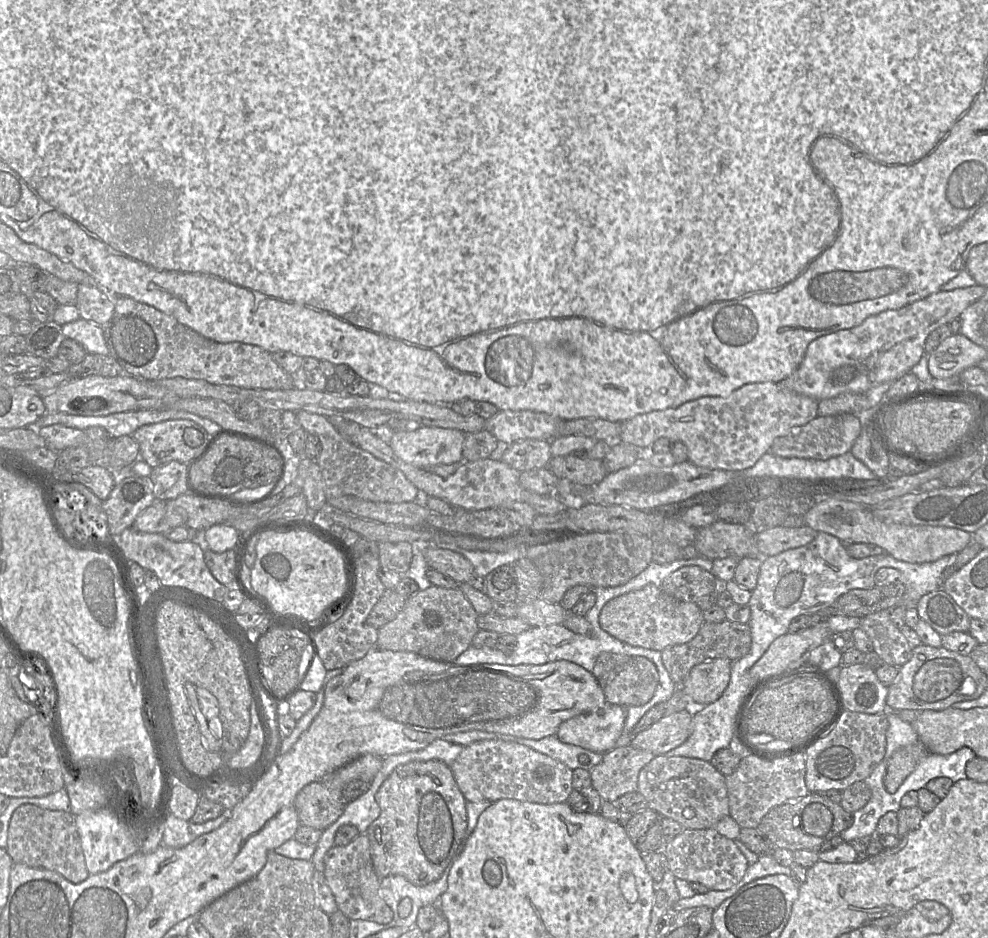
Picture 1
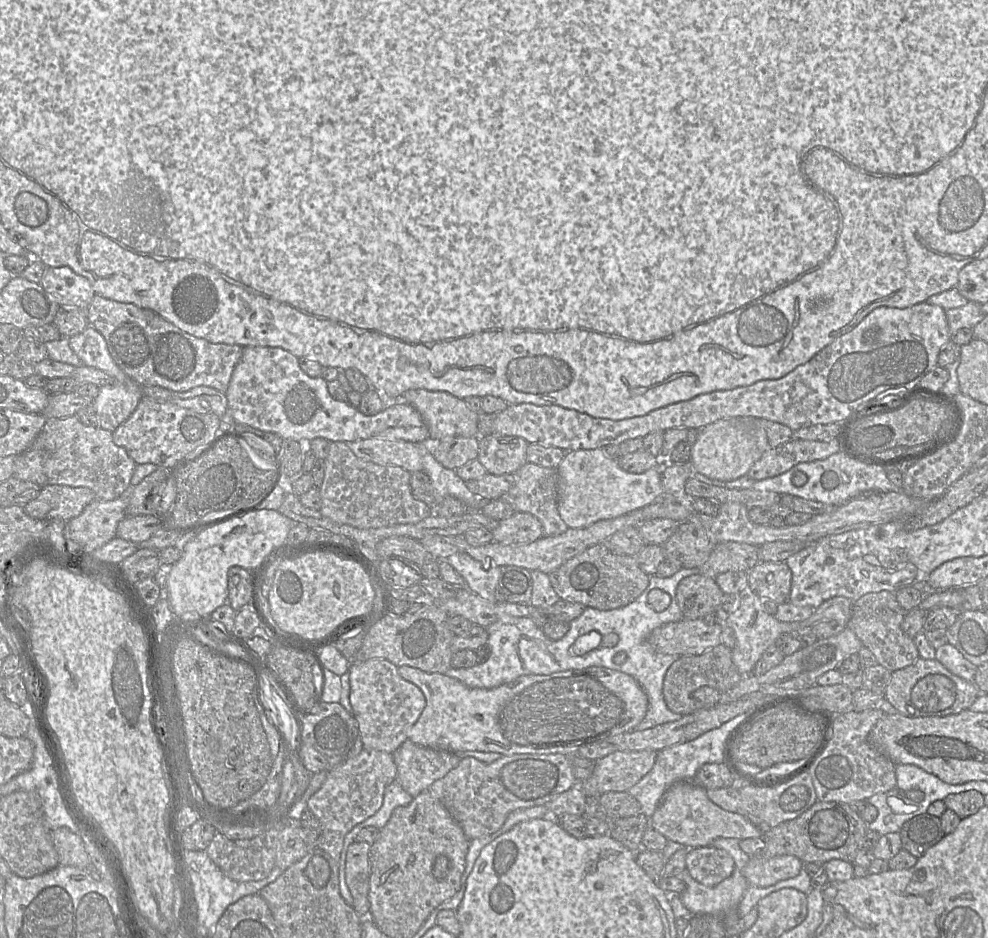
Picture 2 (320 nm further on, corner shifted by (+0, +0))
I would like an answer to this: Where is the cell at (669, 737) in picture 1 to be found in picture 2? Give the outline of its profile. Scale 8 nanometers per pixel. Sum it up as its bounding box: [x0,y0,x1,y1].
[578,750,657,796]

